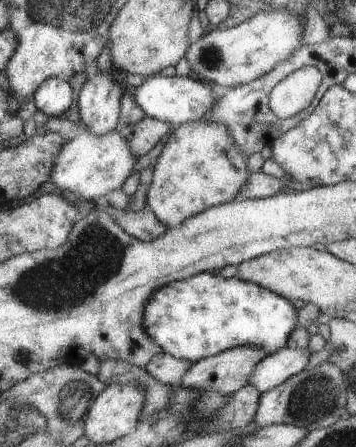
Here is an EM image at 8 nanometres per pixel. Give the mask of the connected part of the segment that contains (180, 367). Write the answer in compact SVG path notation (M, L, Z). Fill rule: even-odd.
M167 352L153 354L152 360L143 367L156 382L165 385L176 385L180 376L192 366L192 362L186 359L174 358Z

